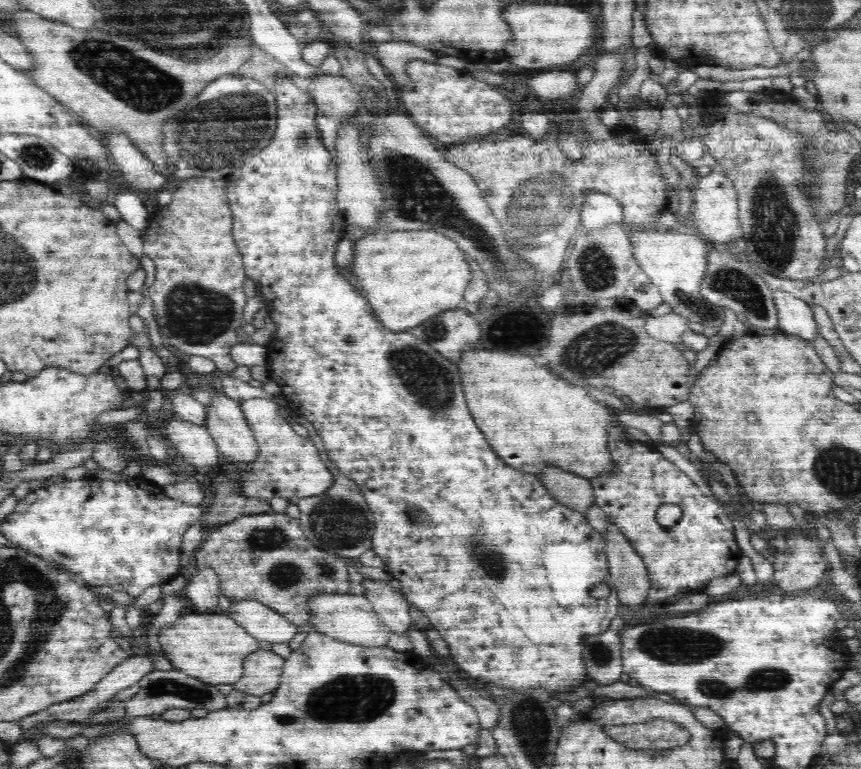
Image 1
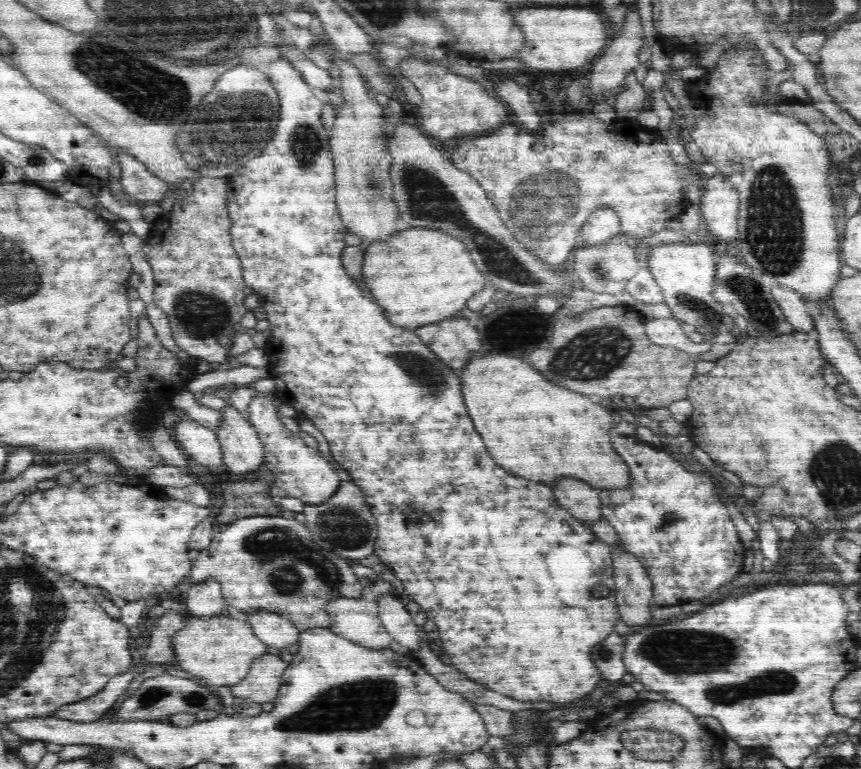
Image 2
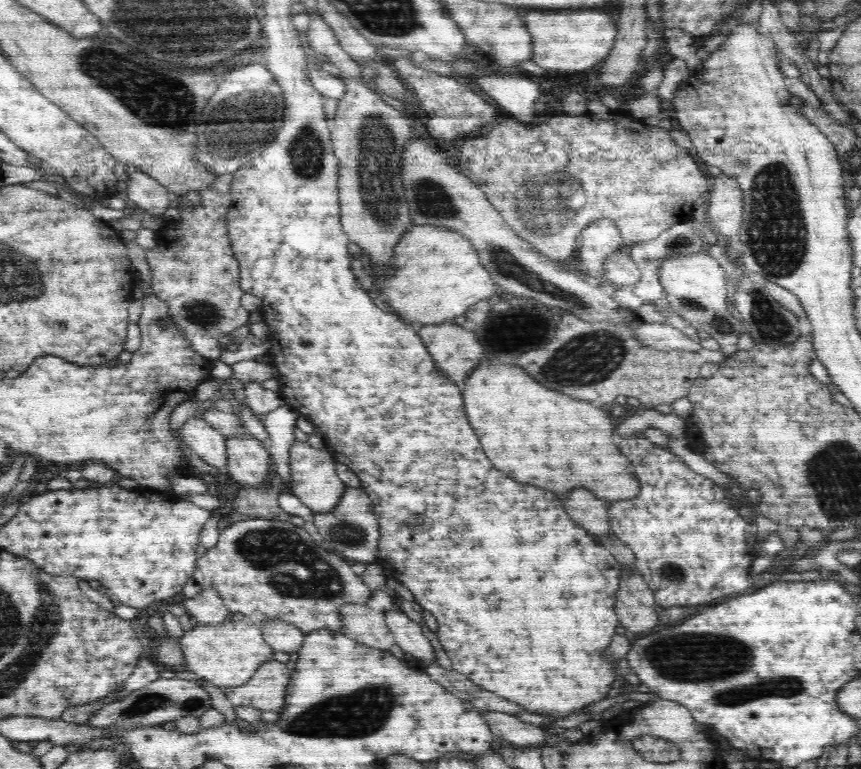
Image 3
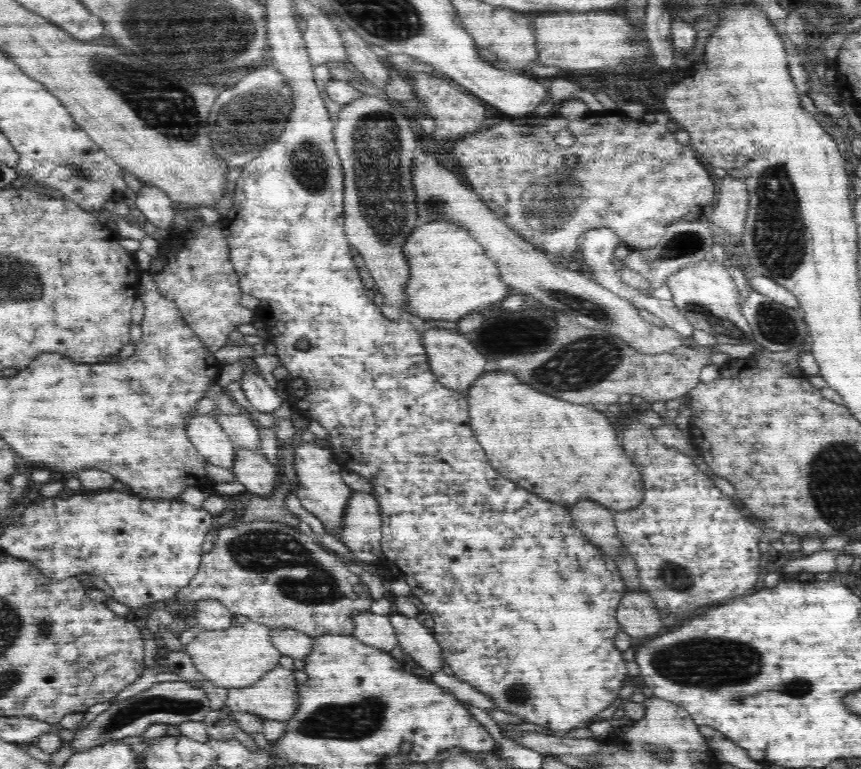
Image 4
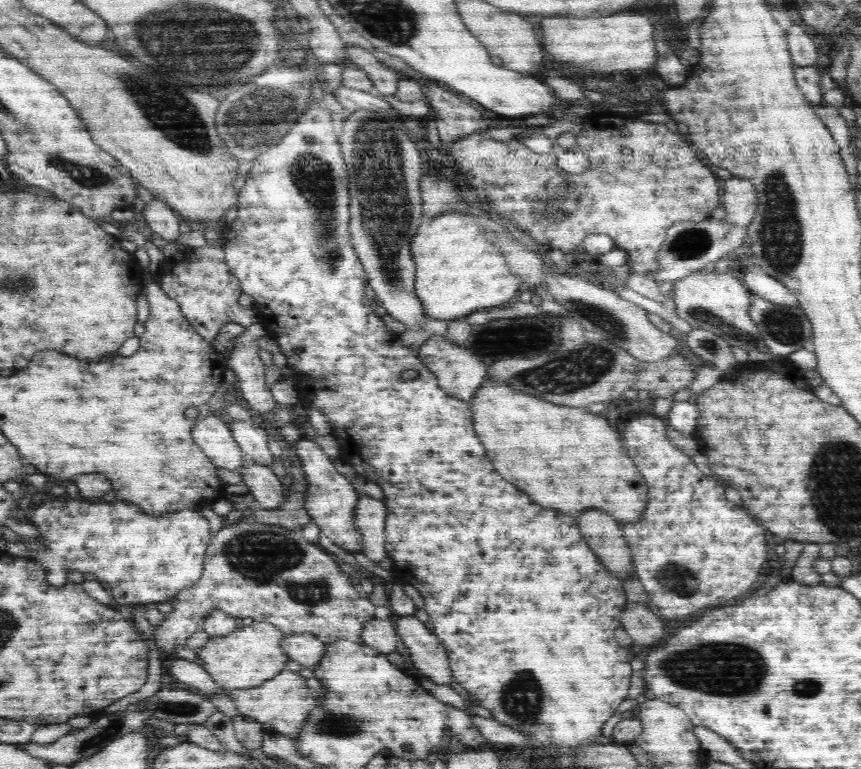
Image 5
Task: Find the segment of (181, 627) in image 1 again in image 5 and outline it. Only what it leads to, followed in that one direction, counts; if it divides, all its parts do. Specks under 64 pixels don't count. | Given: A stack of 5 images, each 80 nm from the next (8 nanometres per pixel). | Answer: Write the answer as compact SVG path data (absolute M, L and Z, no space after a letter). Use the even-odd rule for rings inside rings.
M255 622L249 626L241 626L232 634L210 636L210 642L198 652L204 670L220 687L233 691L260 686L266 679L274 678L279 671L286 670L289 658L282 649L284 634L278 627L267 622Z

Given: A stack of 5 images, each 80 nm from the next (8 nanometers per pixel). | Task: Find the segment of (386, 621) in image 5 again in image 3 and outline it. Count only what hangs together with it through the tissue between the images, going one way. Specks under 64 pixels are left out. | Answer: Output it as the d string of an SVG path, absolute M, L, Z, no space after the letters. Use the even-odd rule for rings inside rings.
M343 603L338 612L342 617L341 632L352 640L380 650L389 650L396 644L382 611L375 611L367 604Z

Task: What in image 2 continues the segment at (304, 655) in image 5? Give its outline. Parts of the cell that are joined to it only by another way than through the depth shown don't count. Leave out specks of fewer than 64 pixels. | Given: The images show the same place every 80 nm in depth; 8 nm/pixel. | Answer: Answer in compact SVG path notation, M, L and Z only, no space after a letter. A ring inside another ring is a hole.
M252 610L247 613L247 624L250 625L254 636L258 637L264 645L274 646L287 650L292 644L299 642L301 631L287 618L273 611Z

